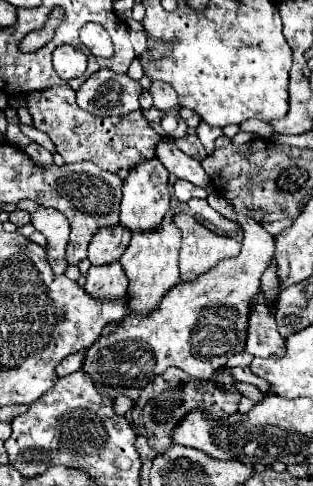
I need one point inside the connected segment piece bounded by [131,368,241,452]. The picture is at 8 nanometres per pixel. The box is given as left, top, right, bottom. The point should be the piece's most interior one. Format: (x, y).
(170, 396)

